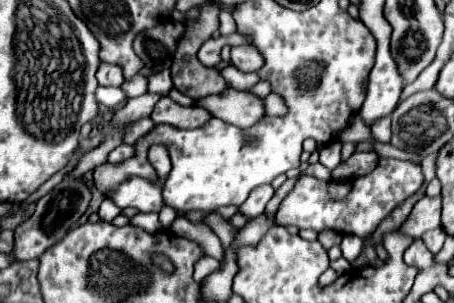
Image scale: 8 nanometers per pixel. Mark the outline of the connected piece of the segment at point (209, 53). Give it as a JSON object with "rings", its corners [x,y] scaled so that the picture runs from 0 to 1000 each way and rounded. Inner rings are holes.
{"rings":[[[493,119],[485,125],[463,125],[445,145],[445,158],[436,165],[436,198],[456,221],[471,221],[489,198],[485,191],[485,165],[489,152],[502,145],[502,132]]]}

